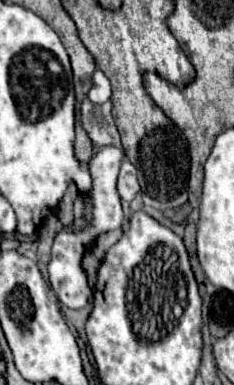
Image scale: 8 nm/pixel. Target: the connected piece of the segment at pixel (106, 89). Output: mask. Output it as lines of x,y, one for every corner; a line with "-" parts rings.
95,70
93,78
91,78
91,88
87,92
87,98
93,104
103,104
111,98
111,84
109,84
107,76
101,70

